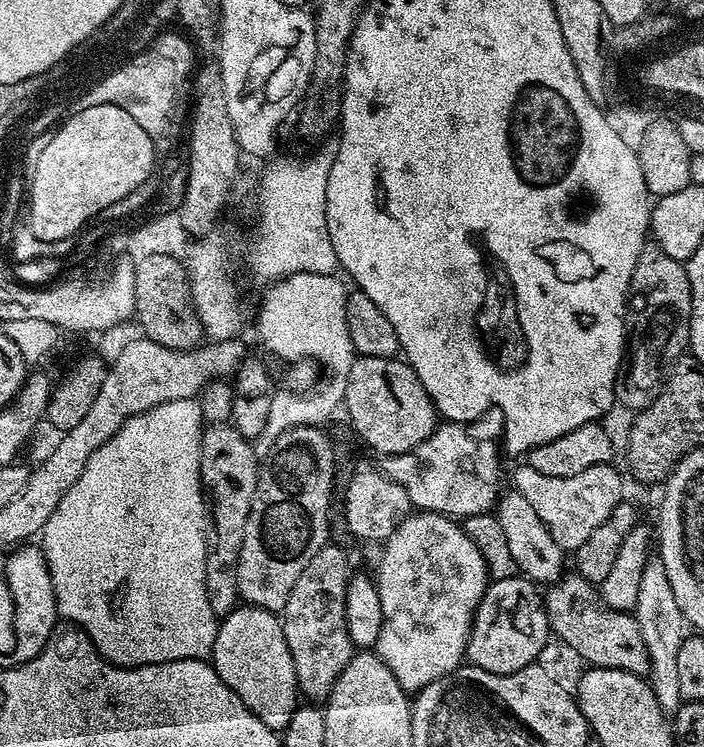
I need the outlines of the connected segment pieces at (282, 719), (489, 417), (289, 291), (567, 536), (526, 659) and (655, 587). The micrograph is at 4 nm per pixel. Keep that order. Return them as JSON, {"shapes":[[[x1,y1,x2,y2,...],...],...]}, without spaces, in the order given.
{"shapes":[[[237,606,232,609,229,616,219,621,210,663,213,670,222,678,234,694,255,716,266,726,283,730,288,727,290,718,298,706,298,689,296,687,296,675,294,674,294,662,290,658,290,646,286,646,286,634,281,617,270,610,262,610,251,606]],[[492,408,489,412,482,413,477,420,470,424,459,425,451,422,441,423,434,431,432,431,425,440,418,442,418,446,414,446,414,450,410,450,406,454,398,454,397,456,383,457,382,471,385,476,389,476,394,482,398,482,406,494,410,498,413,509,423,510,425,512,441,512,443,516,451,516,453,518,463,518,473,516,474,514,482,514,483,512,492,512,496,507,496,501,501,495,502,487,500,488,500,476,496,473,496,448,498,452,498,441,504,435,504,415,500,413,499,408]],[[291,272,283,276,281,280,275,281,272,288,264,296,260,304,260,336,264,344,276,356,281,356,287,362,297,360,314,360,317,365,328,371,328,384,336,388,336,392,316,392,317,390,287,390,288,392,277,391,270,402,270,414,266,418,266,430,258,438,259,443,264,446,272,445,282,434,286,434,291,428,298,426,327,425,327,420,337,411,341,411,344,403,343,390,346,386,346,378,350,374,350,366,356,361,358,353,350,342,350,330,346,330,346,302,348,301,349,289,344,288,345,281,339,280,339,275,316,274,314,272]],[[521,463,521,468,512,472,511,487,534,506,538,518,546,522,546,530,554,534,554,542,566,550,575,550,610,518,614,506,618,506,625,499,624,480,620,472,612,468,611,463,590,466,590,470,582,470,582,474,574,474,570,478,550,478,550,474,538,474,527,463]],[[517,574,510,578,502,578,501,580,492,580,488,585,488,589,484,592,484,597,480,605,476,607,476,616,472,620,472,637,468,640,468,651,466,653,466,660,471,667,481,668,487,672,493,672,494,674,510,674,511,672,517,672,523,668,528,667,529,664,533,663,537,659,536,655,544,648,544,643,547,642,549,636,550,640,550,629,548,627,548,611,544,608,544,596,542,595,541,589,537,587,533,581]],[[659,555,649,556,646,570,642,570,642,583,638,586,638,602,634,615,640,627,642,642,646,642,646,654,650,654,647,679,662,710,666,714,675,714,682,703,678,690,678,650,686,635,686,621,678,601,674,598,670,578,666,576,666,566,660,561]]]}

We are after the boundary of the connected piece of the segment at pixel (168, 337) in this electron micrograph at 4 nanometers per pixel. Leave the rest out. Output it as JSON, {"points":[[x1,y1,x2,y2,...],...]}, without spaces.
{"points":[[170,254,151,255,135,261,136,295,135,319,144,327,147,339,164,344,168,348,189,350,197,347,205,339,204,327,192,301,192,282,189,269,180,265,181,261]]}

